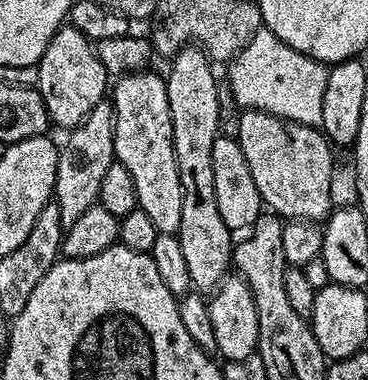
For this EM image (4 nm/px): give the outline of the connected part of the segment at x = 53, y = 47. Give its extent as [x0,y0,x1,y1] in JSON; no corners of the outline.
[38,23,110,131]

